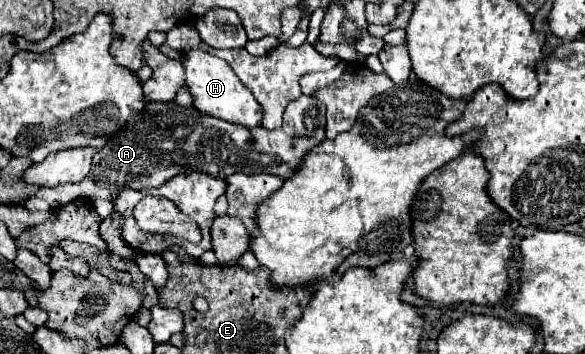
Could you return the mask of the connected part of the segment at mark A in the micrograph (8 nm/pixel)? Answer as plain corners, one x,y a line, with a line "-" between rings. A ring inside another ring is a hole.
309,96
293,100
283,116
283,126
277,130
267,128
241,128
237,124
205,116
193,108
183,108
175,102
147,102
145,112
139,112
129,120
121,132
117,132
95,156
91,172
79,184
63,184
57,188
41,188
37,198
43,198
57,208
77,198
93,200
101,218
107,218
113,210
113,200
121,188
147,190
157,188
177,174
205,172
217,178
227,178
235,172
243,174
275,174
281,178
295,176
305,156
325,140
325,106
-
195,132
195,146
191,140
189,150
181,148
181,142

